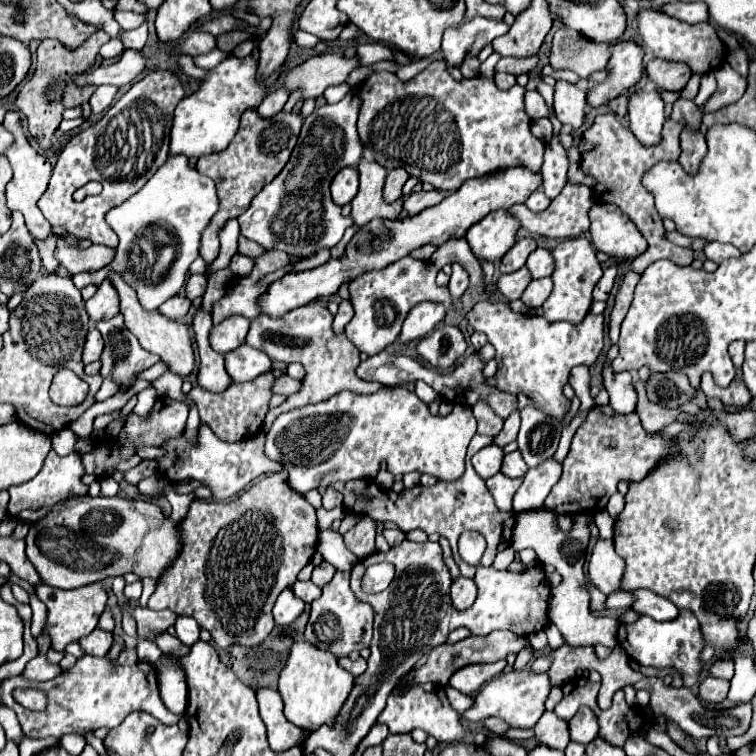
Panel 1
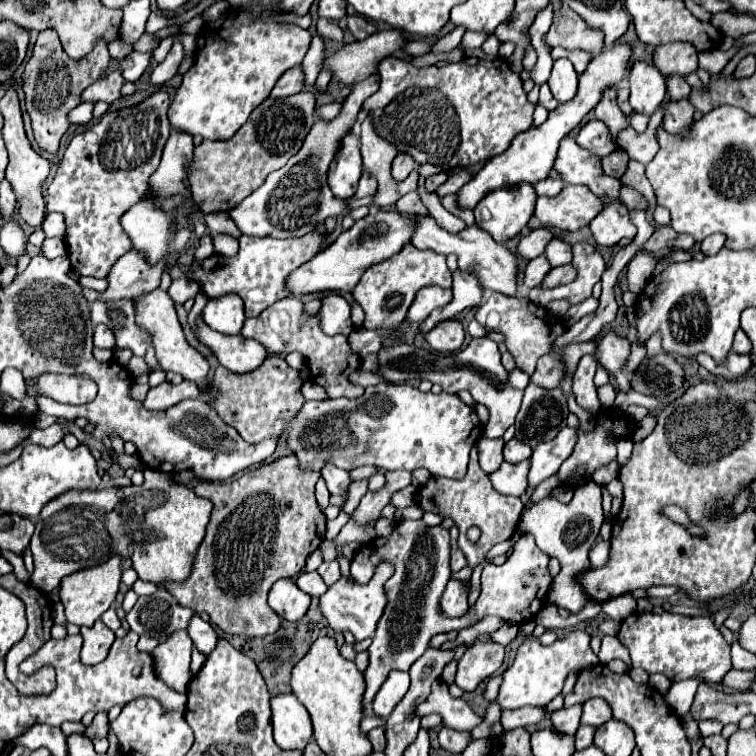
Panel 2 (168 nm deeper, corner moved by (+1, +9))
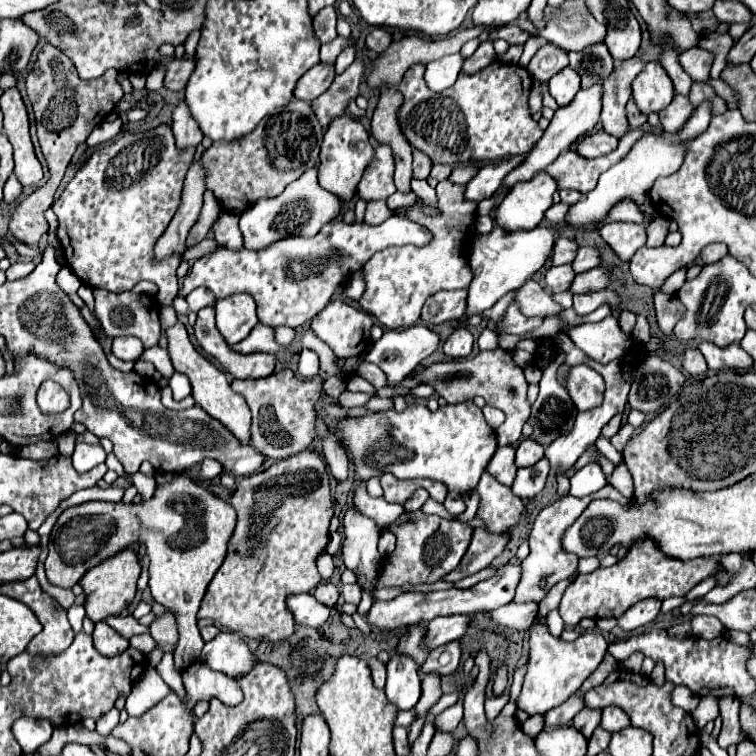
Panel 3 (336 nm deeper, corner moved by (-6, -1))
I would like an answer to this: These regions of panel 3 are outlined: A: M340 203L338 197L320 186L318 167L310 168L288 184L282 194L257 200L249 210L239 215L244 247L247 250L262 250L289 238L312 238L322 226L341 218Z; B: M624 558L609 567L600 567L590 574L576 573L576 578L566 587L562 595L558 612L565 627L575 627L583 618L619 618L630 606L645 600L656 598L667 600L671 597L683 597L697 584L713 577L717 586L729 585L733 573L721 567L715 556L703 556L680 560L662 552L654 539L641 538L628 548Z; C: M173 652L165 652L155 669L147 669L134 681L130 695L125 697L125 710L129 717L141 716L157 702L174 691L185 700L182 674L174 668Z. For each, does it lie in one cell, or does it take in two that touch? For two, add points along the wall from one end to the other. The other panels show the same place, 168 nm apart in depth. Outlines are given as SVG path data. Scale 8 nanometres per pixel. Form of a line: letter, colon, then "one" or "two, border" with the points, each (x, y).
A: one
B: one
C: two, border (155, 668), (163, 681), (172, 690)

